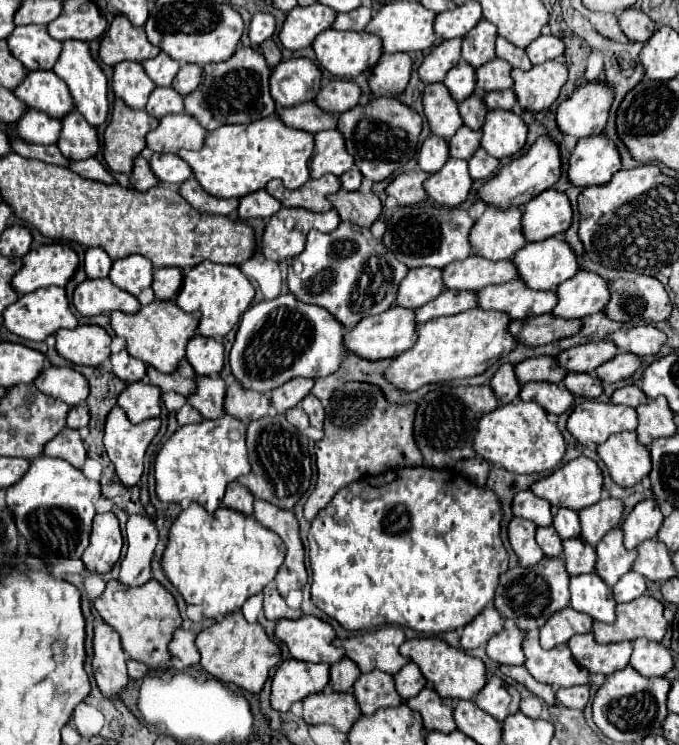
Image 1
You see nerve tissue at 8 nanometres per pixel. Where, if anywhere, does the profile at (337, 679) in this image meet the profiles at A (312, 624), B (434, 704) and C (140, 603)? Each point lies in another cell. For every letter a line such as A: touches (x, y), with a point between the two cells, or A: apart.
A: touches (338, 661)
B: apart
C: apart

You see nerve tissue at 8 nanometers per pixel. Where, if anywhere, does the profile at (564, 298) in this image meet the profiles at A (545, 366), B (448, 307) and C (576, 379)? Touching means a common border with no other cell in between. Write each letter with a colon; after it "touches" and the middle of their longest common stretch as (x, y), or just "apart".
A: apart
B: apart
C: apart

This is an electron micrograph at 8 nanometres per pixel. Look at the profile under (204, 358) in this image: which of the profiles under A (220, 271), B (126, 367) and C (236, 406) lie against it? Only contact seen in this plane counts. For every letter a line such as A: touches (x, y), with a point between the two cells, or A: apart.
A: touches (207, 336)
B: apart
C: apart

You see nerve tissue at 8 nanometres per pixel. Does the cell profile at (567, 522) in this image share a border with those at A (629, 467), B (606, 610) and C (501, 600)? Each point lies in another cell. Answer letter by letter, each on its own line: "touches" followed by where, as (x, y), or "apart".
A: apart
B: apart
C: apart

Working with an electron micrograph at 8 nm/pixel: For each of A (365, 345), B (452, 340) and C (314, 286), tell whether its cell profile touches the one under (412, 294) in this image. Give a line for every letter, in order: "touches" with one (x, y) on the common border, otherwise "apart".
A: touches (403, 307)
B: apart
C: touches (397, 287)

